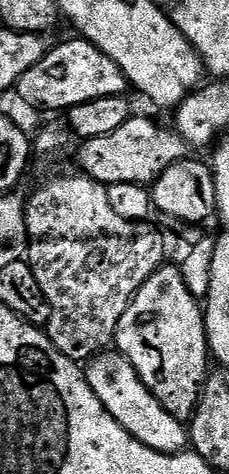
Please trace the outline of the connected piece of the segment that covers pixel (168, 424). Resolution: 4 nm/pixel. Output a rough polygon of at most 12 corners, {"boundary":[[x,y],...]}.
{"boundary":[[101,352],[87,383],[140,444],[187,450],[190,433],[127,358]]}

